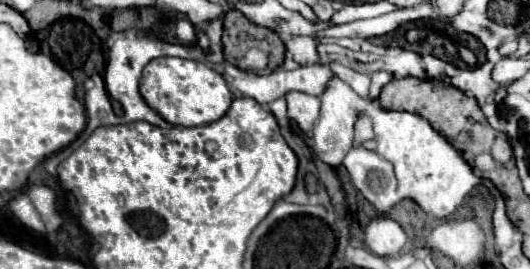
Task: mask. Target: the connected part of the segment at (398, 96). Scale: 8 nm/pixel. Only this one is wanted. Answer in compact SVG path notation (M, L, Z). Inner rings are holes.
M402 78L392 80L386 84L380 92L380 104L384 110L408 110L414 114L420 114L424 120L432 124L452 146L456 146L466 162L474 162L474 158L482 152L490 152L490 146L494 142L494 130L486 122L486 116L482 114L478 102L464 92L438 82L438 80L418 80L418 78ZM468 132L474 132L474 140L468 140Z

